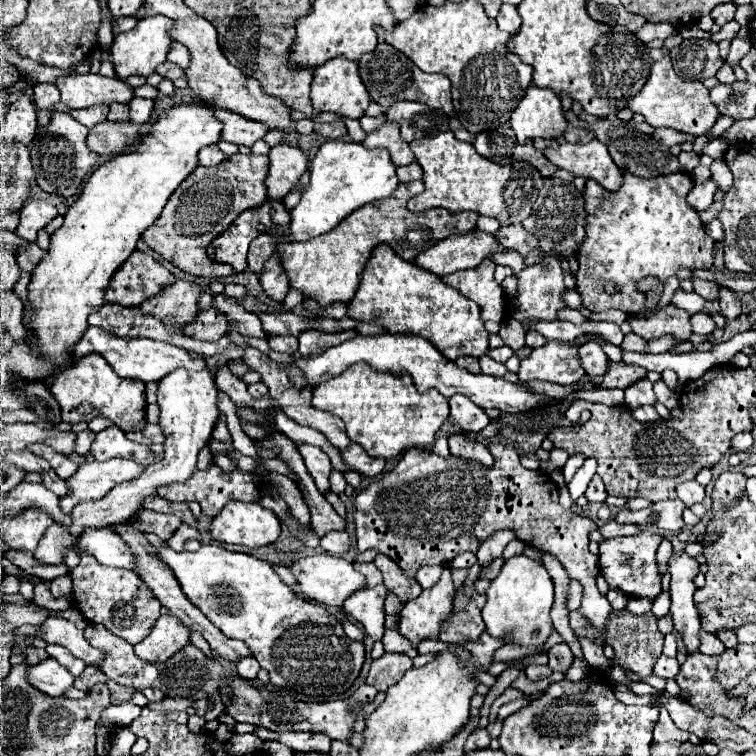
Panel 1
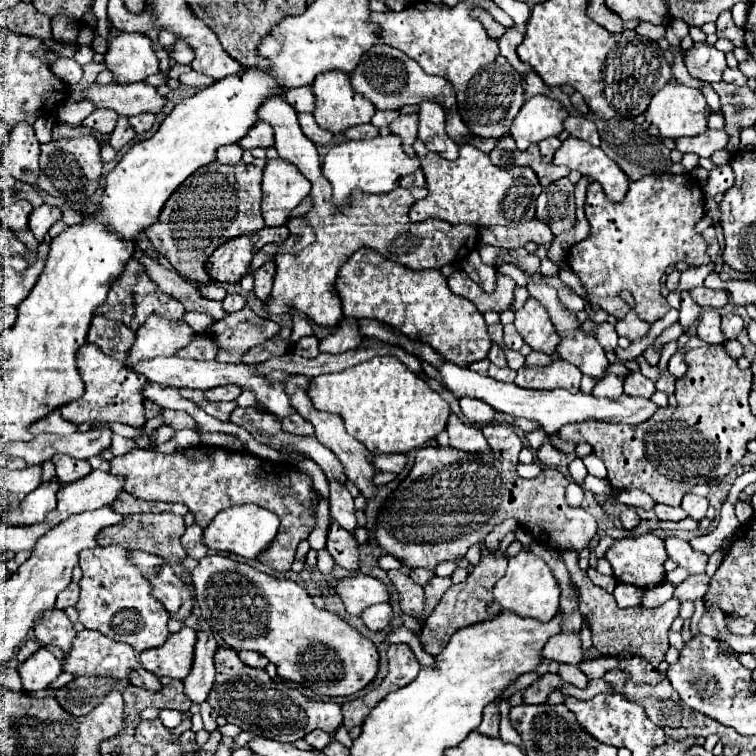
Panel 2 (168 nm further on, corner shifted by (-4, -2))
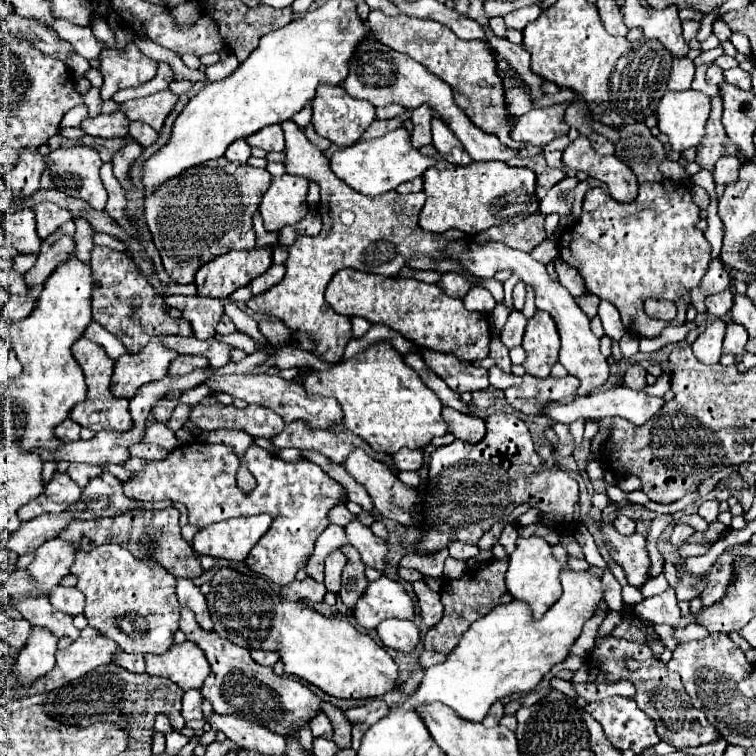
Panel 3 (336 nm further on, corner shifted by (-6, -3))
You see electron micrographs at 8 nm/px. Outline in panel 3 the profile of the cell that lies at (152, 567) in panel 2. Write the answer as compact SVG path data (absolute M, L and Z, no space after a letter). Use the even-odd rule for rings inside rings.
M182 607L180 629L186 633L188 641L192 641L204 651L212 667L212 673L204 681L202 697L212 703L214 713L246 717L246 721L254 721L256 725L262 725L282 737L288 737L288 729L292 727L292 723L300 721L306 715L314 717L320 711L322 701L306 685L294 681L292 677L274 675L272 667L262 667L252 659L250 649L242 649L226 641L224 637L218 637L216 631L204 631L194 621L194 613L186 607Z

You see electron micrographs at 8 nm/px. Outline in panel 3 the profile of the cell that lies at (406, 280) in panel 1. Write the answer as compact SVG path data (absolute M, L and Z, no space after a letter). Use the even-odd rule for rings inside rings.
M342 269L328 283L326 301L336 313L346 317L360 315L370 323L384 323L418 347L452 353L460 361L488 357L490 327L486 317L478 311L468 311L462 305L462 299L450 299L438 285L428 285L418 279L396 279Z

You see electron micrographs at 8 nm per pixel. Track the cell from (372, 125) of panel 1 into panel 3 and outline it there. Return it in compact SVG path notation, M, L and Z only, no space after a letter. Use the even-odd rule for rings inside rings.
M386 105L382 109L376 109L376 117L378 119L392 119L396 115L402 115L406 109L402 105Z

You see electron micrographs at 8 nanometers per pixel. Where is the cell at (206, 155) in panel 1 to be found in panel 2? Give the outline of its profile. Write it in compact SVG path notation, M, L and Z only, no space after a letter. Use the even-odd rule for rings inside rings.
M238 144L218 148L218 154L216 154L216 160L220 164L236 164L236 162L240 162L240 158L242 158L242 148Z

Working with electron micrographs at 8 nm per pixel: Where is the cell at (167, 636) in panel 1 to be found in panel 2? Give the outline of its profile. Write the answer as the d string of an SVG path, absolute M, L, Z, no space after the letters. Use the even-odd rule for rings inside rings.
M182 626L178 632L170 634L162 646L144 650L140 654L140 664L156 676L184 680L192 668L196 636L198 632L194 628Z

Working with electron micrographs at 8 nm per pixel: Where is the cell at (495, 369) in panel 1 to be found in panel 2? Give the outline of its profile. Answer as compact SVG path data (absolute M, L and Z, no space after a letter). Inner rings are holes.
M490 364L488 376L496 378L496 380L502 380L502 382L514 382L514 376L516 376L516 372L514 372L514 370L510 370L510 368L498 368L498 366Z

